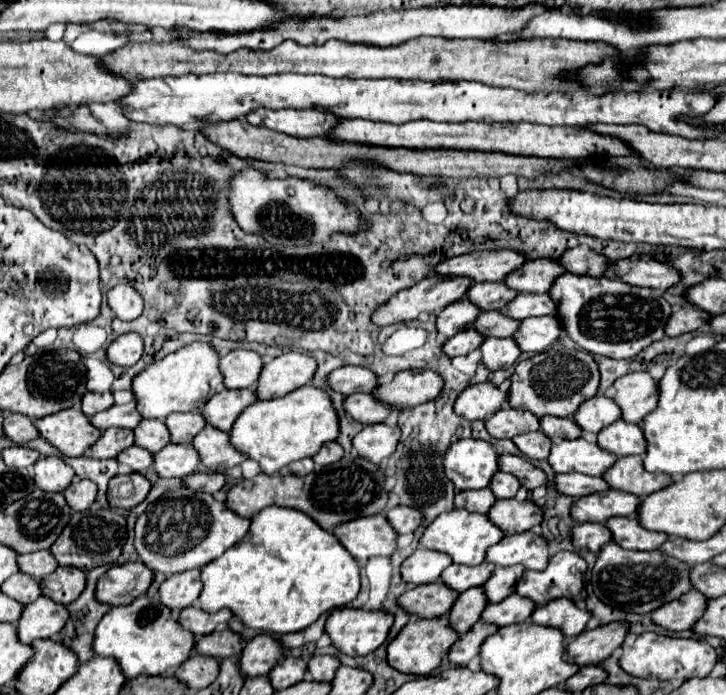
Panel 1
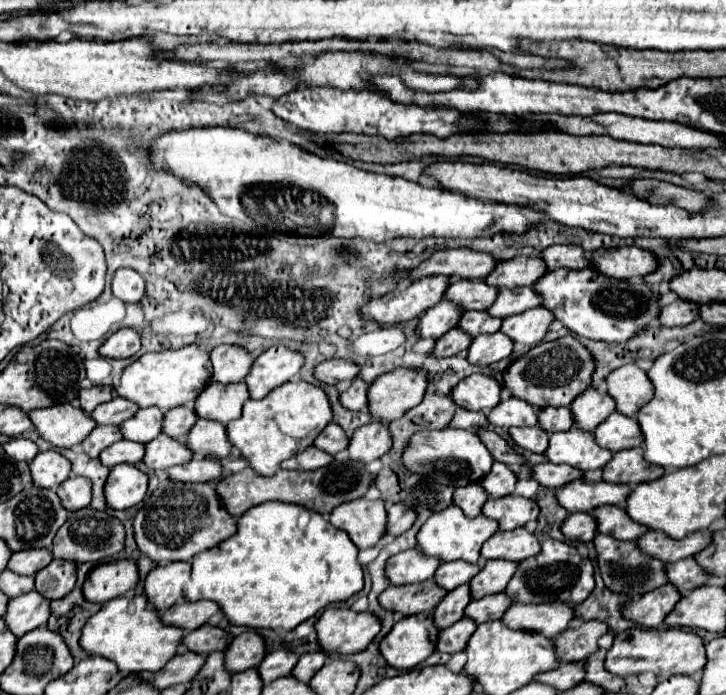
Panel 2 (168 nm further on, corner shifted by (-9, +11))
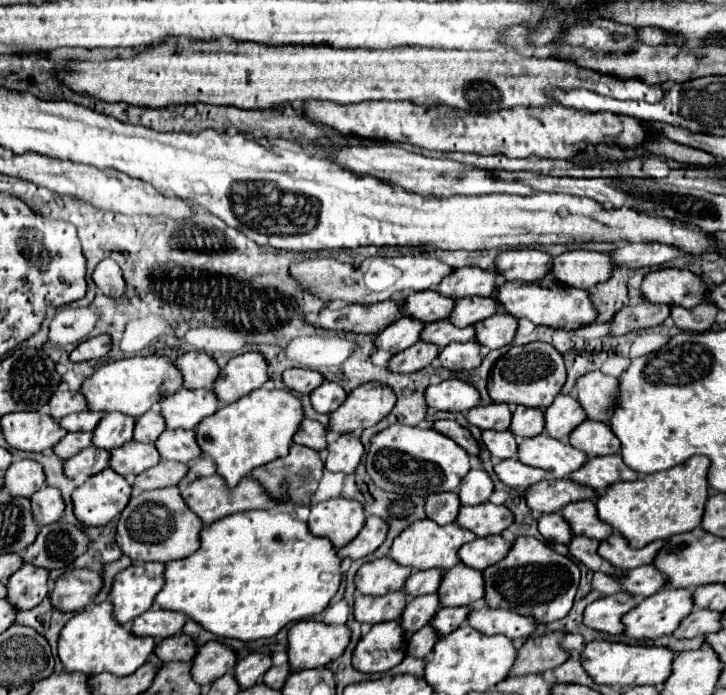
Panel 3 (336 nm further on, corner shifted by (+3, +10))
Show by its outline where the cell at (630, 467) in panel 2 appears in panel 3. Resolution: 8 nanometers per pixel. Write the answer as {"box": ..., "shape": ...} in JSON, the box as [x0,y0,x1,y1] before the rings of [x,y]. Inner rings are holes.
{"box":[570,454,638,490],"shape":[[[620,454],[590,458],[580,470],[574,470],[570,474],[570,480],[576,480],[578,484],[594,488],[594,490],[598,490],[598,488],[604,490],[614,482],[636,480],[636,478],[638,478],[638,474],[624,464]]]}

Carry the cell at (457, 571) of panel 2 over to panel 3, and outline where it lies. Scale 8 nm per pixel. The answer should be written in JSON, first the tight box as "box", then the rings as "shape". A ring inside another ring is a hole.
{"box":[404,570,442,598],"shape":[[[418,570],[418,572],[412,572],[408,576],[408,580],[404,582],[404,594],[406,598],[416,598],[416,596],[422,596],[422,594],[432,594],[436,592],[436,586],[440,586],[440,576],[442,576],[442,570]]]}

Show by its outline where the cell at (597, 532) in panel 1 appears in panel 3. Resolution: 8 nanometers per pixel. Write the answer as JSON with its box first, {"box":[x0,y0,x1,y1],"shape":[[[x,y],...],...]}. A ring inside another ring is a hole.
{"box":[536,512,572,544],"shape":[[[560,512],[540,514],[536,520],[538,520],[538,532],[544,536],[544,540],[554,544],[568,544],[572,540],[570,526]]]}

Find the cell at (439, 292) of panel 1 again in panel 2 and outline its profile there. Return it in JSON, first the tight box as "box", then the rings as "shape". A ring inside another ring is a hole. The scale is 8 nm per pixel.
{"box":[362,277,448,325],"shape":[[[422,277],[420,281],[412,281],[406,287],[398,287],[396,291],[366,303],[362,317],[374,319],[382,325],[410,321],[440,303],[448,285],[448,277]]]}

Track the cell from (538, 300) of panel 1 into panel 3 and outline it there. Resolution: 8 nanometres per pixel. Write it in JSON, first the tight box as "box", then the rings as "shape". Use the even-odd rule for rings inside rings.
{"box":[448,296,498,328],"shape":[[[476,296],[476,298],[460,298],[456,300],[454,308],[452,308],[452,314],[448,316],[448,320],[458,326],[458,328],[464,328],[464,326],[470,326],[470,324],[476,324],[492,314],[498,312],[498,302],[494,298],[482,298],[482,296]]]}

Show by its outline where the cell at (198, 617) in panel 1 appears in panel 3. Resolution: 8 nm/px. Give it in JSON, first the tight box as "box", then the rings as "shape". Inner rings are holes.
{"box":[132,608,186,638],"shape":[[[162,608],[148,610],[148,614],[142,614],[132,624],[134,636],[152,636],[152,638],[168,638],[182,630],[186,622],[186,616],[182,612],[168,612]]]}

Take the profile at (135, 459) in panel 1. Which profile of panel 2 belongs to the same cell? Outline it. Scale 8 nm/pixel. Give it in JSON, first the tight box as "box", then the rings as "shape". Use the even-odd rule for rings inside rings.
{"box":[100,439,144,467],"shape":[[[120,439],[100,453],[100,461],[106,467],[114,467],[118,463],[138,463],[142,459],[144,459],[144,443],[128,439]]]}

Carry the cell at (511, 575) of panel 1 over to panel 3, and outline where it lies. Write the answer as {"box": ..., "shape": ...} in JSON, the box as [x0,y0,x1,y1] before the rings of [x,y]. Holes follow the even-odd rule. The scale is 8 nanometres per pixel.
{"box":[438,564,484,606],"shape":[[[456,564],[452,570],[444,570],[438,586],[440,606],[470,606],[484,598],[482,572],[472,570],[464,564]]]}

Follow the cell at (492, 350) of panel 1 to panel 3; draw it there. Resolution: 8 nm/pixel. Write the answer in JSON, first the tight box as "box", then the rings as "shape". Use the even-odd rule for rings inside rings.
{"box":[438,340,482,372],"shape":[[[476,340],[472,342],[452,342],[446,348],[440,350],[438,360],[446,370],[452,372],[470,372],[474,368],[480,366],[482,358],[480,358],[480,344],[476,344]]]}

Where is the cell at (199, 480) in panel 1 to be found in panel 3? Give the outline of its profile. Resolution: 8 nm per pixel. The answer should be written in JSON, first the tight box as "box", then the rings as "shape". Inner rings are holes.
{"box":[134,462,188,490],"shape":[[[160,462],[154,468],[146,470],[144,474],[138,474],[134,478],[134,488],[138,490],[156,490],[166,486],[176,486],[188,472],[186,464],[180,462]]]}

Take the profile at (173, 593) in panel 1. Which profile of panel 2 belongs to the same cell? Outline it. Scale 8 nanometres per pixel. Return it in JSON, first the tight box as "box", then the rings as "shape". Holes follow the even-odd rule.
{"box":[146,563,192,611],"shape":[[[170,563],[152,569],[146,577],[146,595],[150,603],[164,611],[184,599],[184,585],[192,577],[192,565],[186,563]]]}

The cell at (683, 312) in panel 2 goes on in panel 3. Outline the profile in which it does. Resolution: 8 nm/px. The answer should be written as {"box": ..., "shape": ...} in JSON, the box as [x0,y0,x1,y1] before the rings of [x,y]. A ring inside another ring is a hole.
{"box":[610,302,670,336],"shape":[[[642,302],[636,306],[622,306],[612,322],[610,322],[610,332],[612,336],[622,336],[628,332],[638,332],[644,328],[654,328],[660,326],[670,314],[670,306],[666,304],[650,304]]]}

